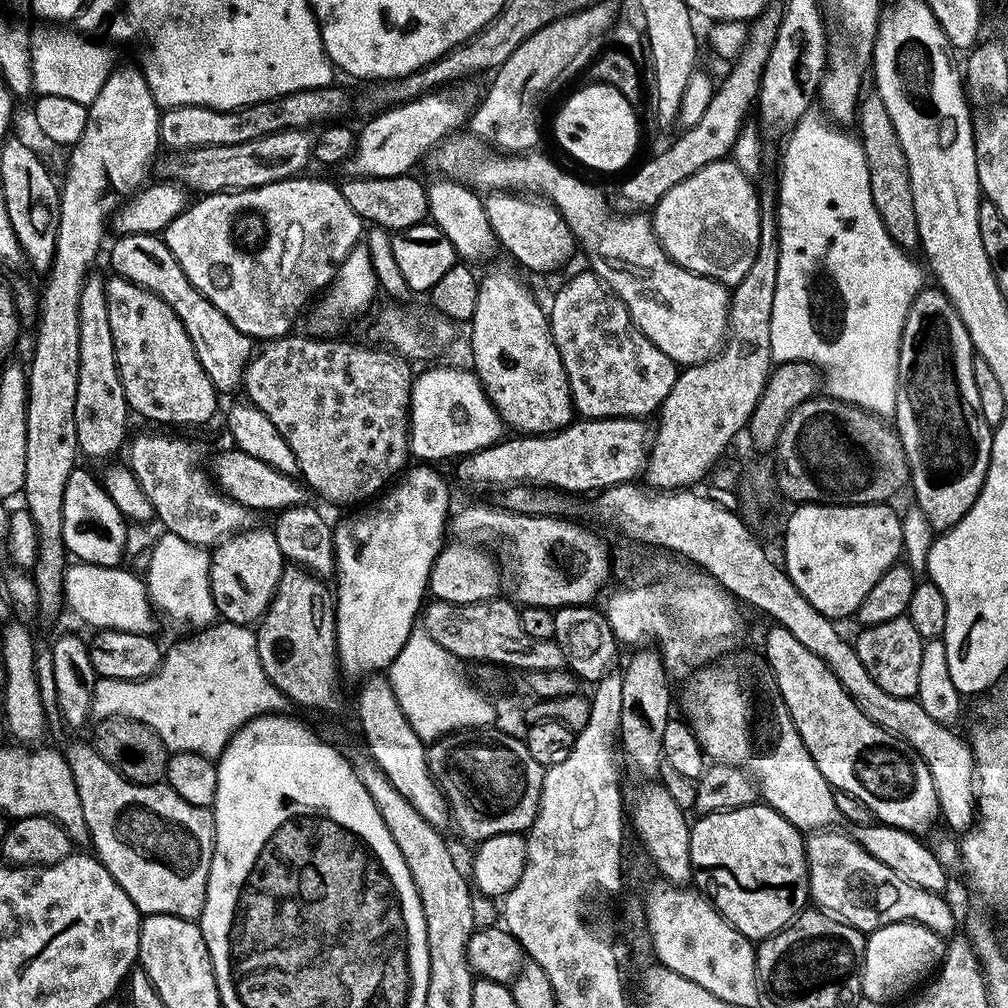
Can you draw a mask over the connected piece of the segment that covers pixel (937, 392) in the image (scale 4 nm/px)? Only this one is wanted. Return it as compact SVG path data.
M928 286L921 287L914 298L914 302L910 306L910 310L906 314L906 322L904 323L902 338L900 339L898 370L896 371L896 410L894 413L894 427L896 433L900 436L902 450L906 454L910 492L912 488L913 494L916 495L916 504L920 507L921 514L928 519L930 527L936 528L935 530L947 530L953 528L956 523L968 513L970 506L974 506L974 502L982 490L984 479L986 478L988 467L990 466L993 429L989 428L987 422L980 417L978 386L974 386L974 366L972 365L974 349L970 334L966 330L966 326L958 314L958 310L949 302L948 295L939 287L931 287L932 288L928 288Z

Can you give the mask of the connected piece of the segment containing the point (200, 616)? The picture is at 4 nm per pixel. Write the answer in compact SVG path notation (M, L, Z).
M165 531L164 537L157 542L152 548L152 561L148 564L148 584L152 587L151 601L159 608L159 606L166 612L170 612L174 616L193 616L196 620L208 620L204 622L212 622L217 619L218 613L214 602L212 601L212 591L210 590L210 582L208 581L208 562L210 559L210 552L207 547L195 544L194 542L186 542L186 538L178 538L178 534L173 532Z

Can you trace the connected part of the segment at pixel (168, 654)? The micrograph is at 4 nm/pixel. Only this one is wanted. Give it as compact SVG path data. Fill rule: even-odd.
M216 622L197 636L180 640L172 649L163 653L159 671L140 680L97 679L96 688L90 695L93 717L125 716L138 722L146 722L150 730L162 738L172 752L197 752L203 756L218 758L224 753L232 733L255 716L285 711L286 697L266 678L262 662L258 658L255 631L246 624Z

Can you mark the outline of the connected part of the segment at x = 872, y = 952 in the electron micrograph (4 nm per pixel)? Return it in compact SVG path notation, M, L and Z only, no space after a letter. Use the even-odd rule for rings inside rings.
M891 924L869 932L864 946L859 991L876 1004L896 1000L906 995L911 988L919 989L939 969L945 951L945 937L921 924Z

